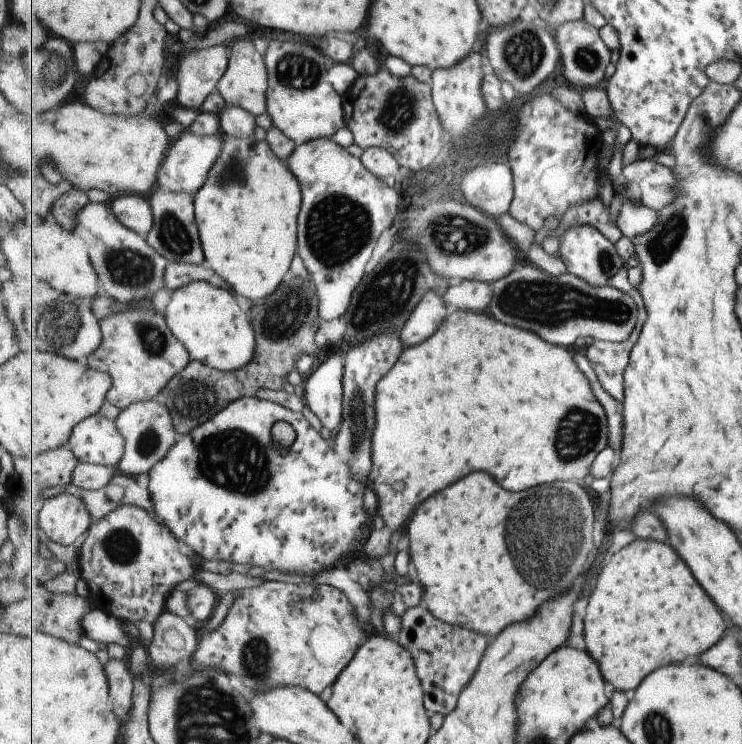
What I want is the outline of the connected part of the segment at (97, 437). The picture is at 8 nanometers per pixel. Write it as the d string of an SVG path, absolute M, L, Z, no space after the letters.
M97 413L73 429L68 447L80 462L117 468L126 451L126 438L115 420Z

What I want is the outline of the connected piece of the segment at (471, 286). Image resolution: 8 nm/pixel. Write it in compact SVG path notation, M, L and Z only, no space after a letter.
M475 279L454 281L443 292L443 298L451 310L485 312L493 300L494 288L491 285Z

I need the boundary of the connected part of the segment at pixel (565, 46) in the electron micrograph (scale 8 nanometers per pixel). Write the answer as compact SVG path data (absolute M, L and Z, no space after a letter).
M571 21L556 28L557 46L561 51L564 76L572 87L595 88L599 82L605 80L605 70L611 64L611 49L601 36L601 31L588 22Z

